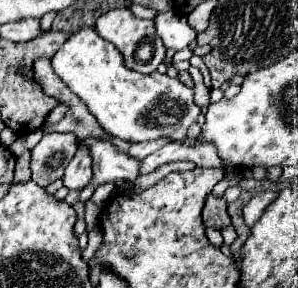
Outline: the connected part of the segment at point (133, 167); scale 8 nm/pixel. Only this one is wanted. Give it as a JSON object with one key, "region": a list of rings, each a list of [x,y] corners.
{"region":[[[86,138],[86,144],[92,154],[92,170],[94,178],[92,182],[80,192],[80,200],[88,200],[96,186],[108,184],[108,182],[134,182],[140,176],[140,162],[136,158],[130,158],[128,154],[118,152],[110,142]]]}

